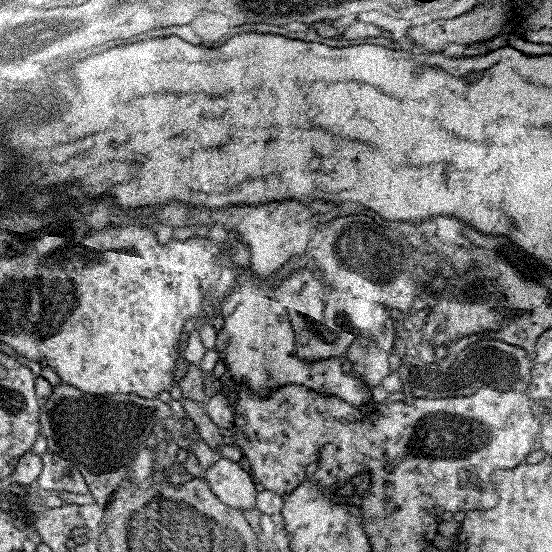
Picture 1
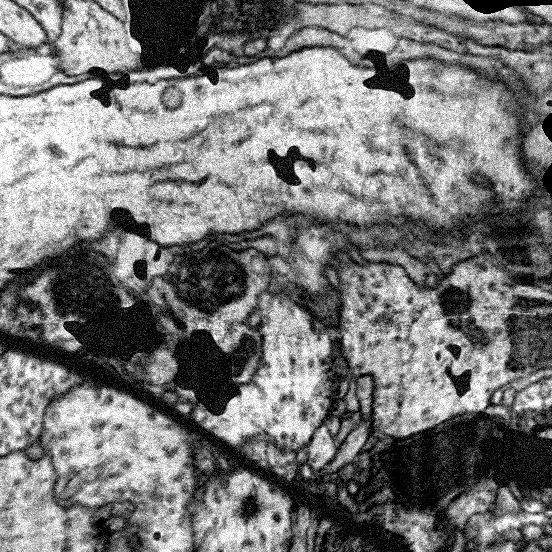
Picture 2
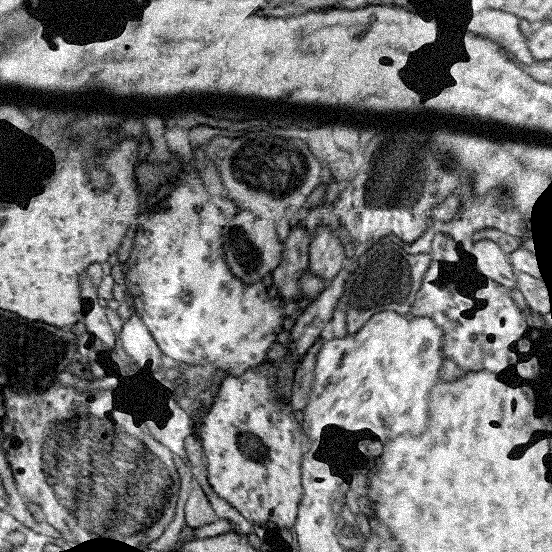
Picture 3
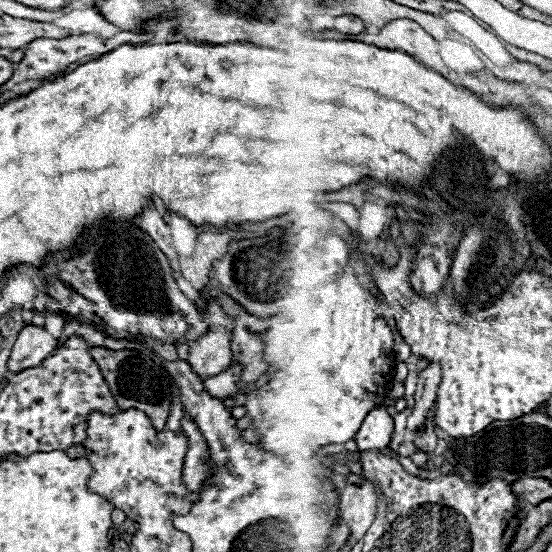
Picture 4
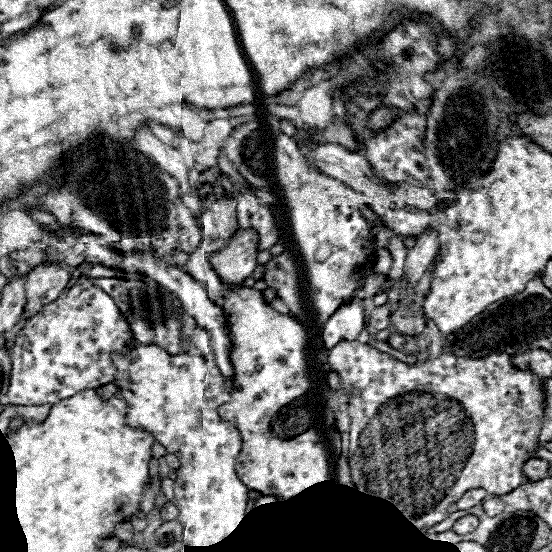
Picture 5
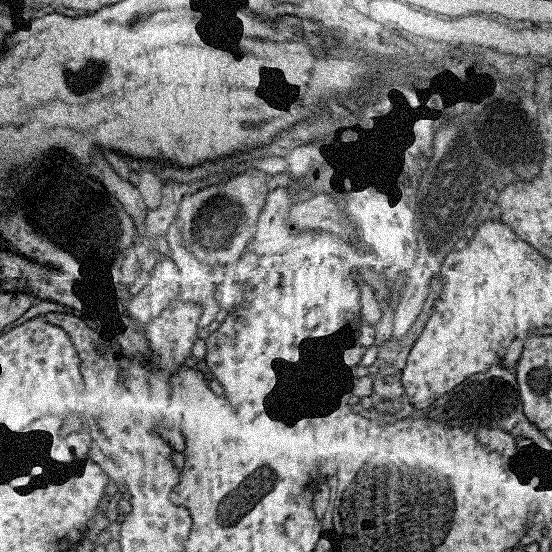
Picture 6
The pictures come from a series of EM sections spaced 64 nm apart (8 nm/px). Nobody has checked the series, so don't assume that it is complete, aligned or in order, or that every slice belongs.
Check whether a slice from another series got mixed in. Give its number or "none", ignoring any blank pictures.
none

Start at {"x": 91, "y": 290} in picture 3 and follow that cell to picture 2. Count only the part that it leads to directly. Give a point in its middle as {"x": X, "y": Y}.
{"x": 354, "y": 444}

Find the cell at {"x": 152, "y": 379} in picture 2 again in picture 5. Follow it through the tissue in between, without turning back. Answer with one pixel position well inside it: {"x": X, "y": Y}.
{"x": 219, "y": 221}

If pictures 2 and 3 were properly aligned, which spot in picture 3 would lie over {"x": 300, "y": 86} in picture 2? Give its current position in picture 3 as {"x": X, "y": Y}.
{"x": 179, "y": 32}

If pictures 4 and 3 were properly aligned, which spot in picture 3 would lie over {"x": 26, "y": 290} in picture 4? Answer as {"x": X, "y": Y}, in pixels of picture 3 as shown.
{"x": 493, "y": 203}

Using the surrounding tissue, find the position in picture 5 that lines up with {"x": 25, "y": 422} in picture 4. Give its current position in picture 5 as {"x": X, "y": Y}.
{"x": 44, "y": 369}

